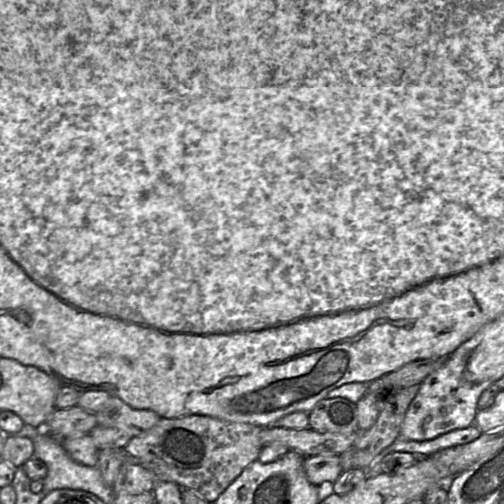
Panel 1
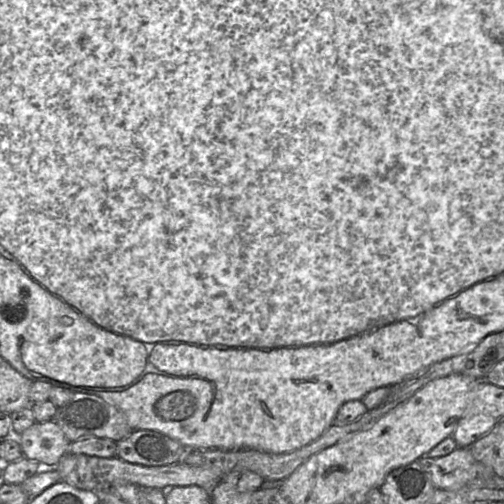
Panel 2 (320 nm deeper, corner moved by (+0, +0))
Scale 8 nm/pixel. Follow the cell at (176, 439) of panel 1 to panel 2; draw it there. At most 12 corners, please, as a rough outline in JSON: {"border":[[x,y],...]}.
{"border":[[156,430],[116,442],[117,456],[144,466],[182,460],[187,449]]}

